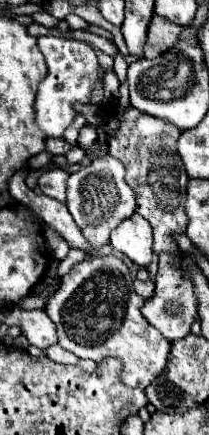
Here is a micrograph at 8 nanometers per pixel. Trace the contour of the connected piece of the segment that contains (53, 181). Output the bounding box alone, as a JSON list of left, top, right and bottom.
[39,169,69,201]

